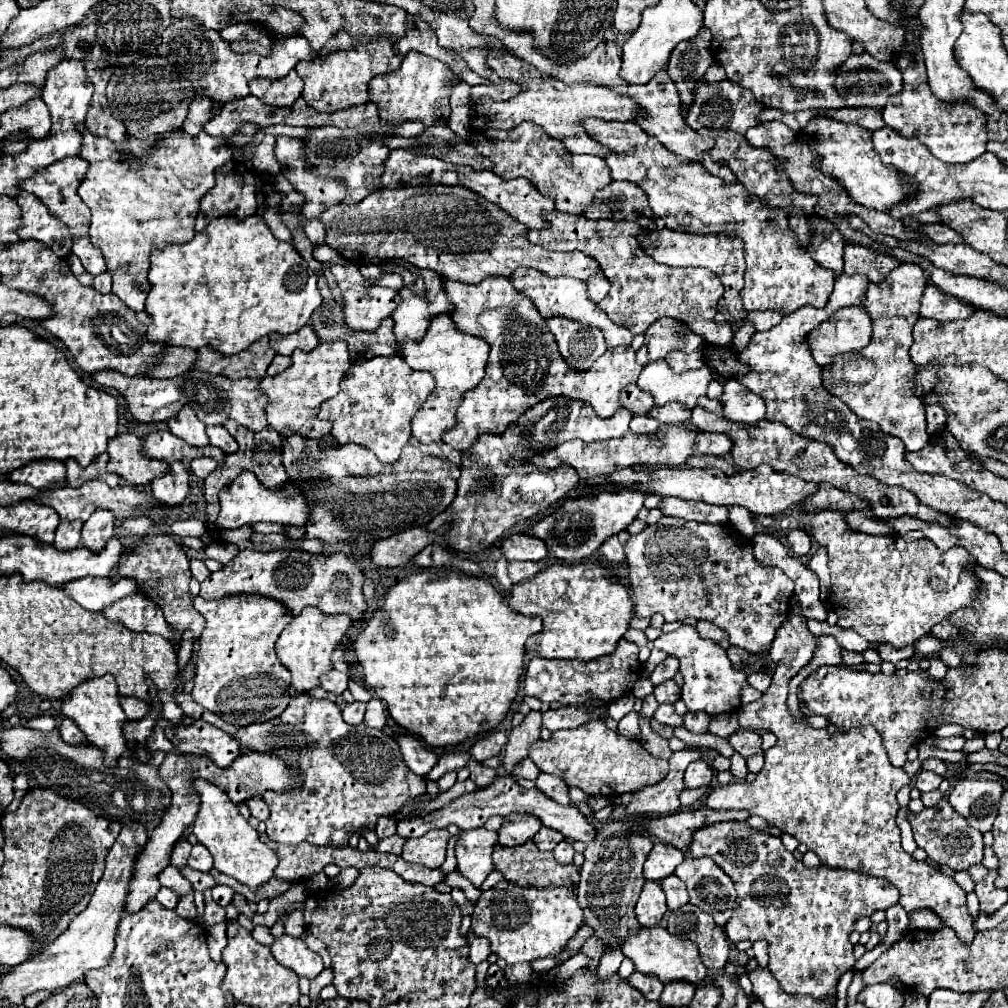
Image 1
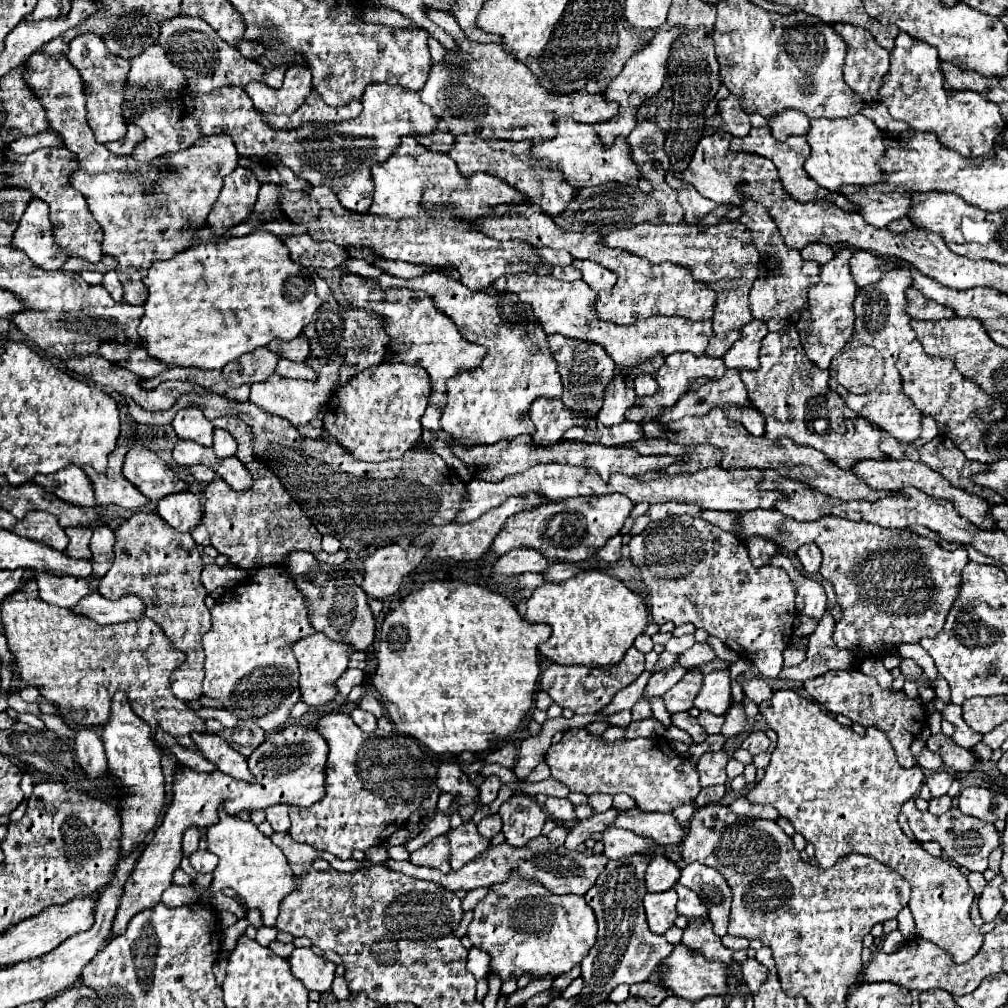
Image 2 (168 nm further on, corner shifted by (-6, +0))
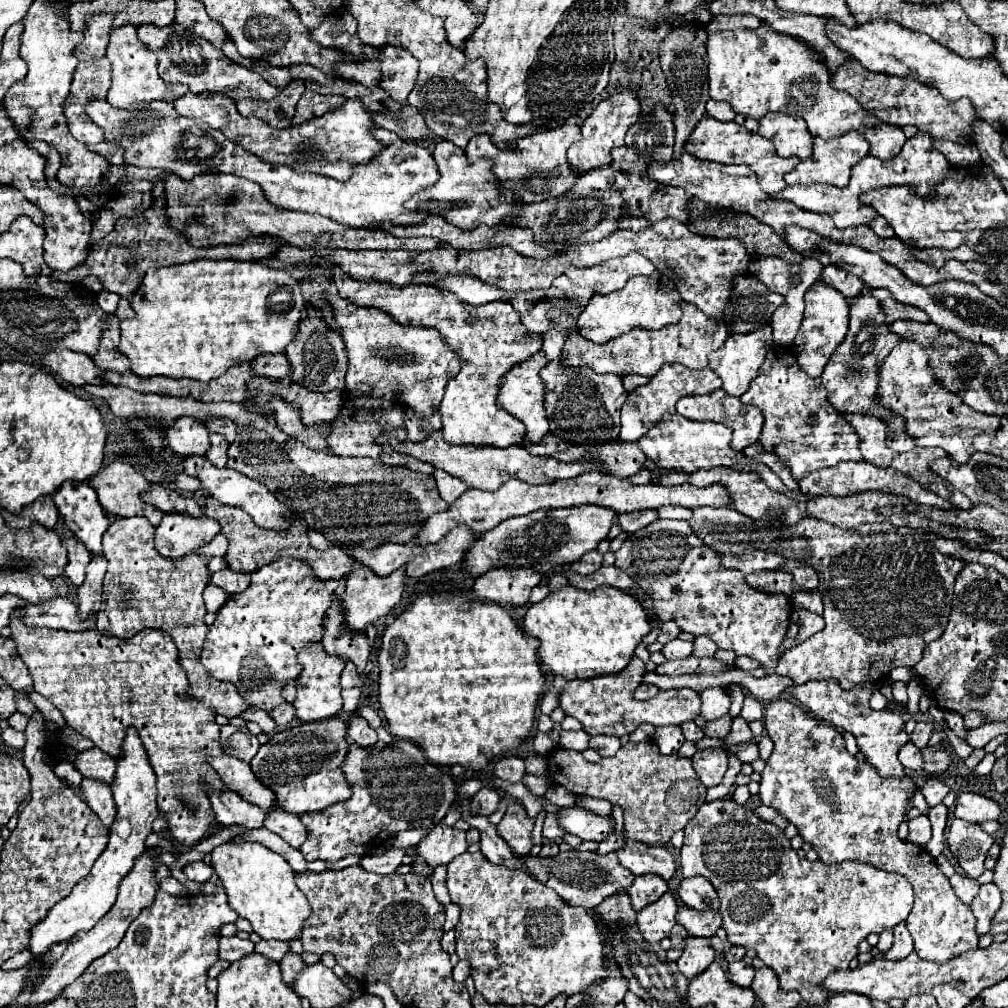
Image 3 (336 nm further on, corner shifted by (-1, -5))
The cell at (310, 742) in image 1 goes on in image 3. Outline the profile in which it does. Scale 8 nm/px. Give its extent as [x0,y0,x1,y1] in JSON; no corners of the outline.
[300,738,456,862]

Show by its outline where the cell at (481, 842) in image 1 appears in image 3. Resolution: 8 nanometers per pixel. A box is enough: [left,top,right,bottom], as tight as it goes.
[416,826,466,866]

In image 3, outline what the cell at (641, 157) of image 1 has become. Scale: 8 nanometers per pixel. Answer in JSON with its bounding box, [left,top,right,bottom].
[464,126,580,204]

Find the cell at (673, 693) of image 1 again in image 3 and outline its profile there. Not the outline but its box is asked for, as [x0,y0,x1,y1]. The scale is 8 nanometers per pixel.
[560,658,700,736]

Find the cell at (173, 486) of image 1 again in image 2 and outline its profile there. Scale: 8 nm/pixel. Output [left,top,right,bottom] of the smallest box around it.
[157,491,201,531]

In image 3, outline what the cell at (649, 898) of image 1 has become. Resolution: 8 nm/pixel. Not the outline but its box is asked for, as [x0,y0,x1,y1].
[638,892,678,942]

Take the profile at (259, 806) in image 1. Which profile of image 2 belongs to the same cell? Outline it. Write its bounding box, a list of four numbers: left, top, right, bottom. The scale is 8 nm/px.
[265,805,291,831]

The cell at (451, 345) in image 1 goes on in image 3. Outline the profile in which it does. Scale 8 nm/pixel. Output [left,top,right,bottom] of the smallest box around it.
[322,286,460,418]

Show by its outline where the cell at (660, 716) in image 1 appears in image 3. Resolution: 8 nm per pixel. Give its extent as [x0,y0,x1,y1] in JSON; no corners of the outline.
[680,722,704,742]

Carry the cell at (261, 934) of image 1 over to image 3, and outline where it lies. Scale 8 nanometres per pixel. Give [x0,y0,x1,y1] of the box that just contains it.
[280,952,306,988]

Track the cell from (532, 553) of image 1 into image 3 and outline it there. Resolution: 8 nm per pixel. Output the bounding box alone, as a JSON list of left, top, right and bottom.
[472,568,542,606]

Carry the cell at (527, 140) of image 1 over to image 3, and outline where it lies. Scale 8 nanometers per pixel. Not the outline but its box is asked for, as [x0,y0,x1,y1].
[406,140,524,230]

